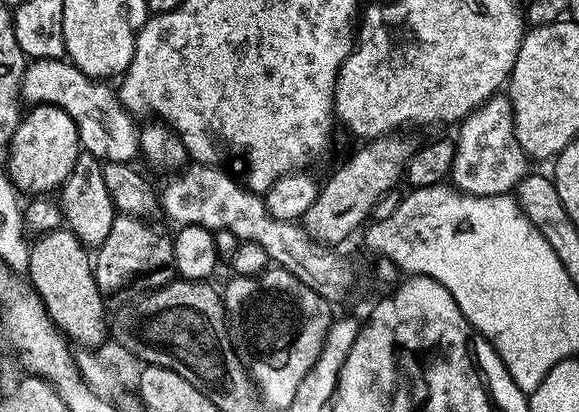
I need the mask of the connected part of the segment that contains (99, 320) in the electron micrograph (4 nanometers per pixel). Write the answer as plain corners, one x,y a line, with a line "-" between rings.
56,230
42,233
39,241
30,245
27,253
26,278
40,296
43,309
47,311
47,317
66,336
77,340
81,346
96,346
104,343
109,336
108,315
103,314
103,302
105,296
99,292
92,268
93,256
80,240
66,230

